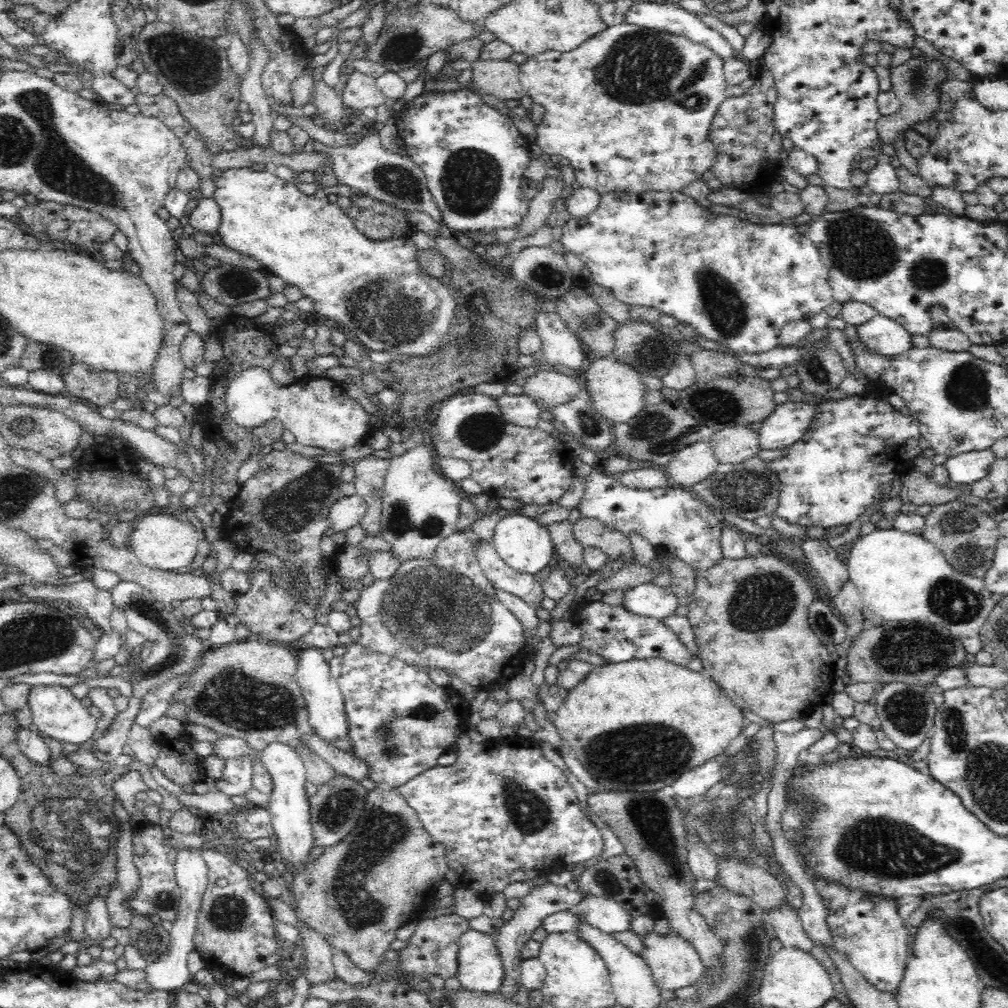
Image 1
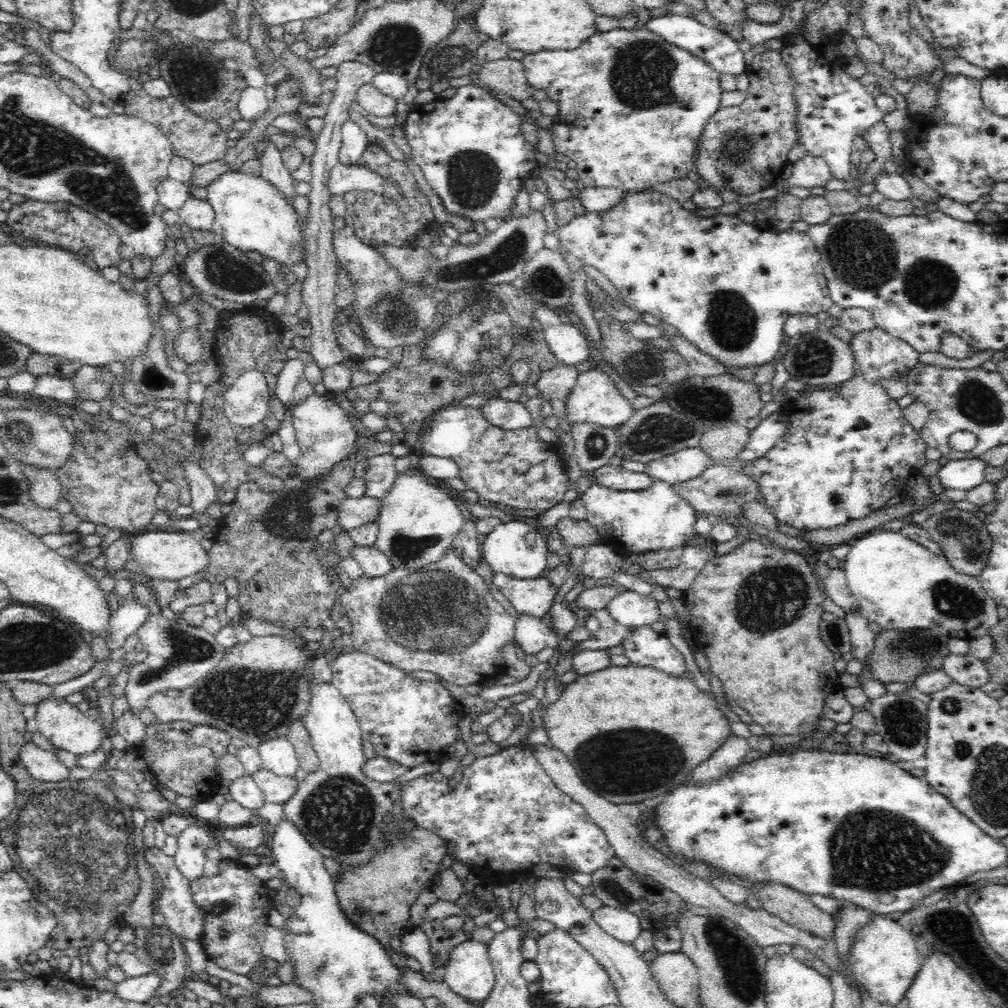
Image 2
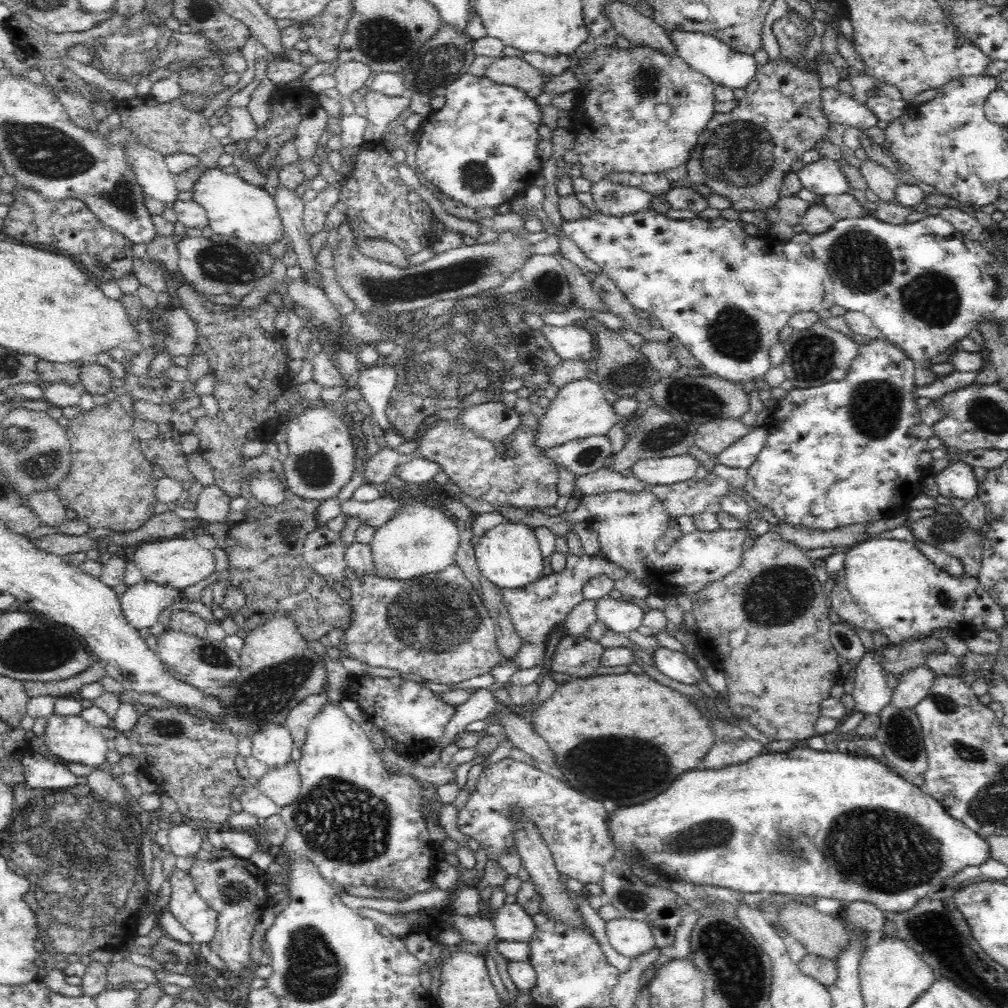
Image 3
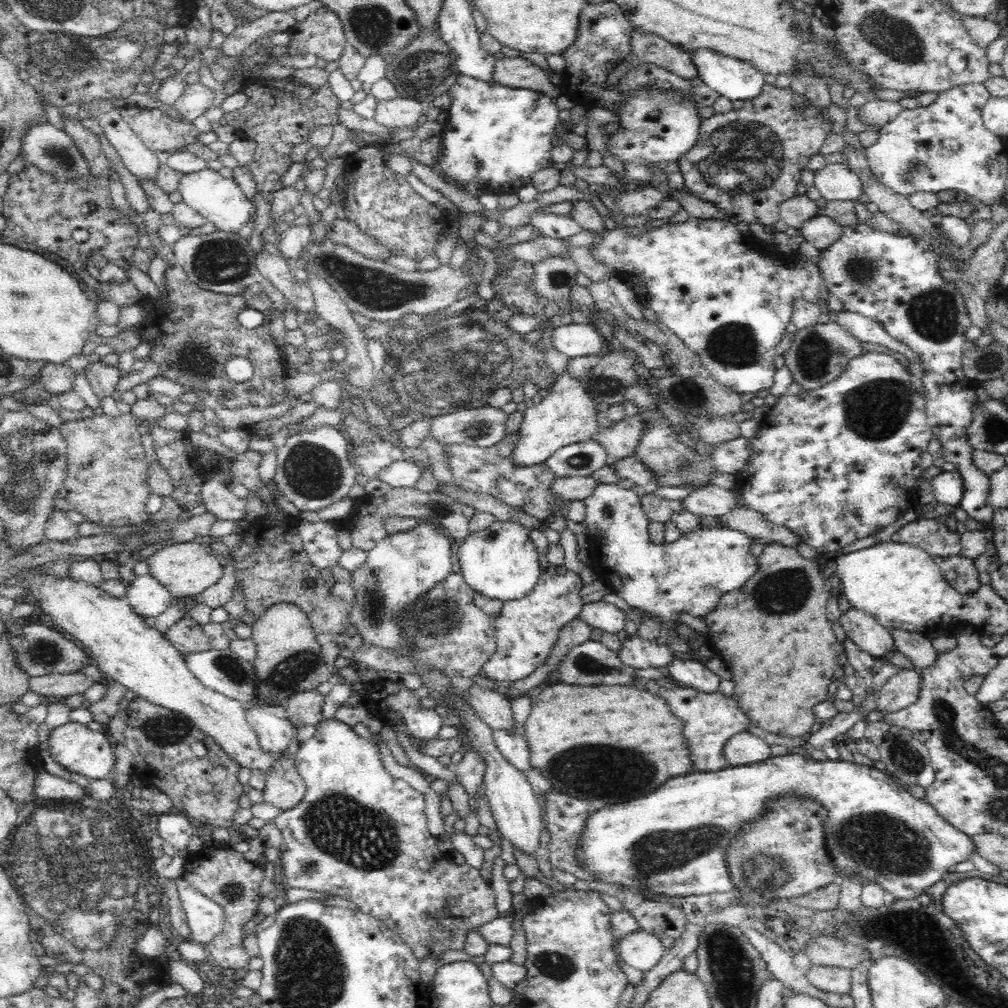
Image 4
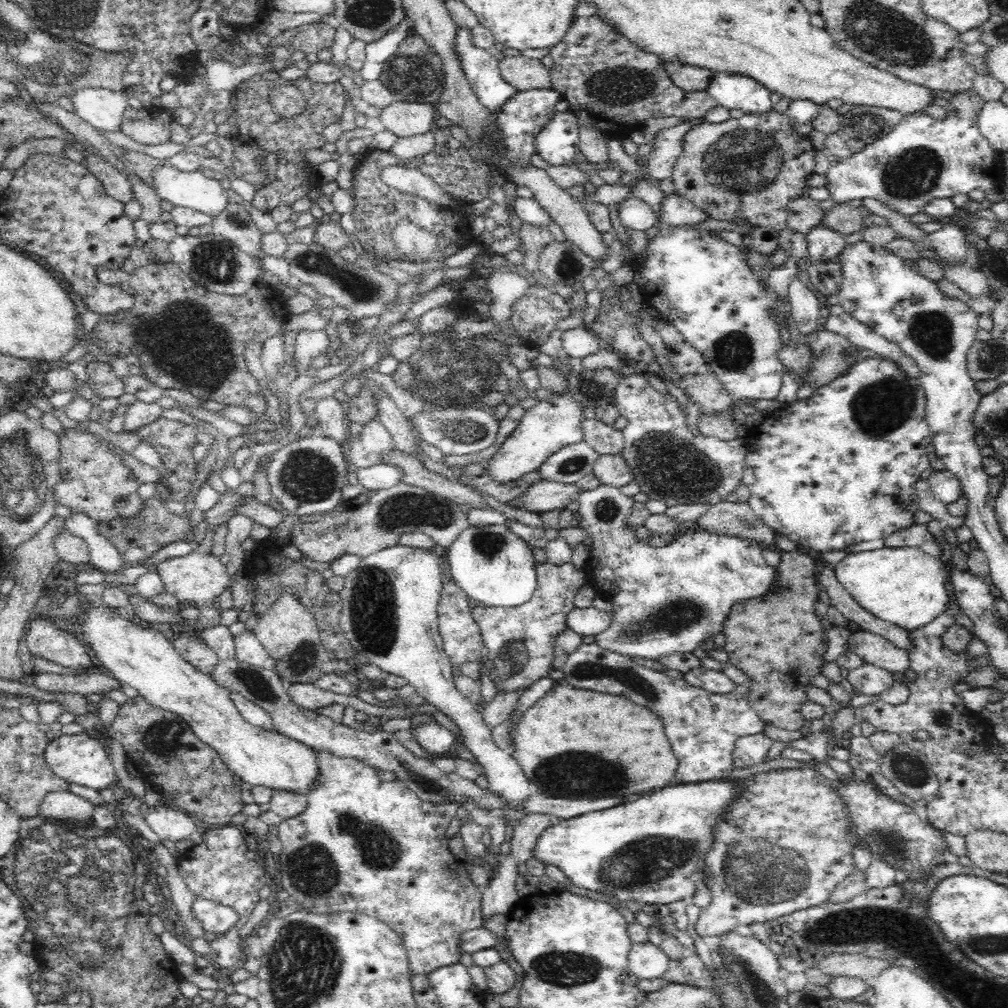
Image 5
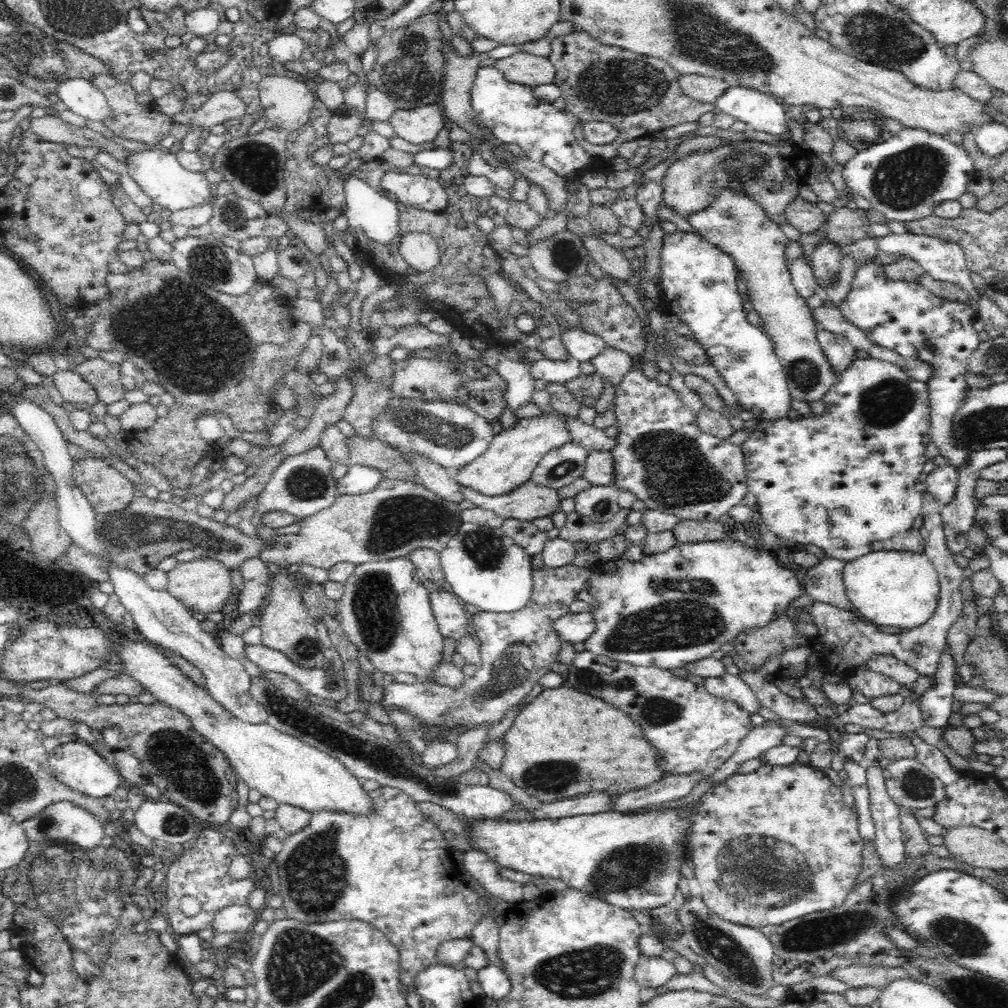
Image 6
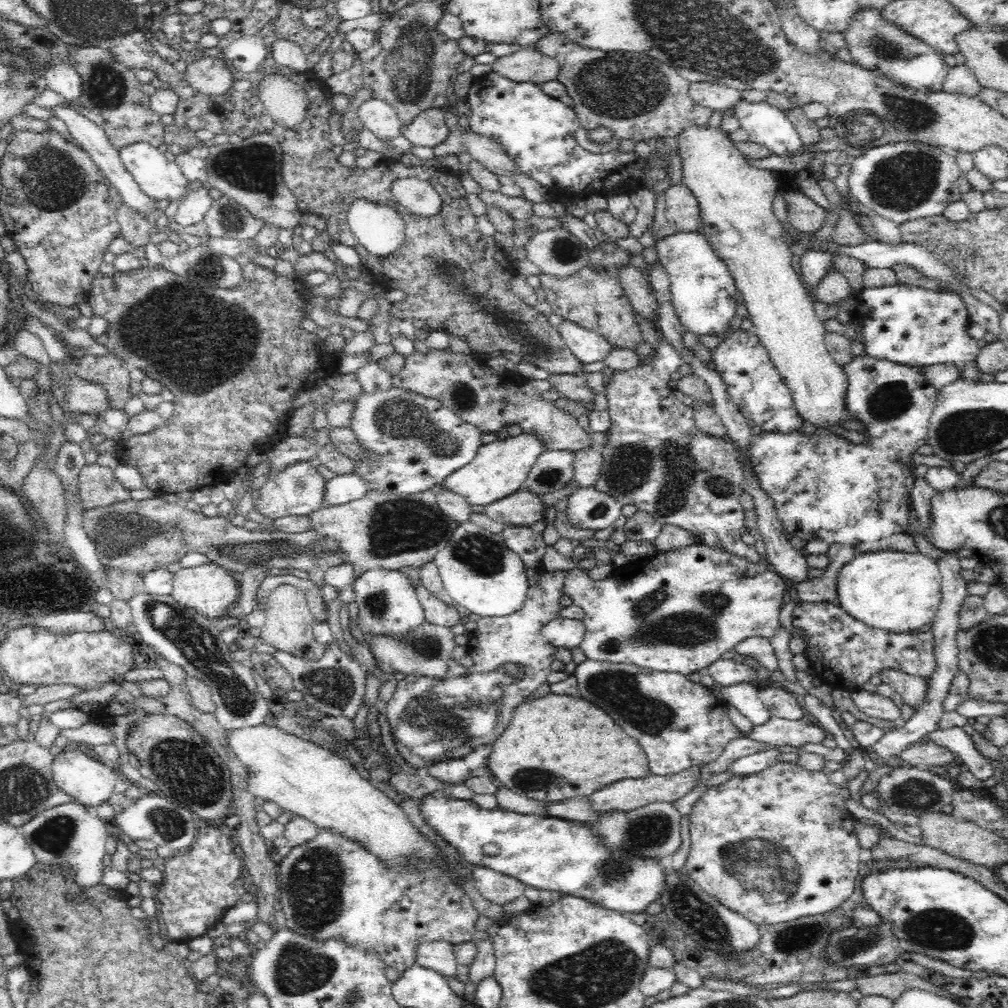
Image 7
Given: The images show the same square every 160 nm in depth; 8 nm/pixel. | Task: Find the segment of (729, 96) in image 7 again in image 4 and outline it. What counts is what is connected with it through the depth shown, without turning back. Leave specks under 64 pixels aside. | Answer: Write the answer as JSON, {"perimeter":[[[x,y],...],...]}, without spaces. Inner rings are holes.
{"perimeter":[[[633,27],[630,46],[631,49],[625,61],[616,64],[614,70],[608,73],[605,88],[616,86],[630,68],[636,64],[642,64],[642,62],[668,69],[684,79],[697,77],[697,68],[693,65],[691,54],[678,49],[656,34],[644,34],[644,31]]]}

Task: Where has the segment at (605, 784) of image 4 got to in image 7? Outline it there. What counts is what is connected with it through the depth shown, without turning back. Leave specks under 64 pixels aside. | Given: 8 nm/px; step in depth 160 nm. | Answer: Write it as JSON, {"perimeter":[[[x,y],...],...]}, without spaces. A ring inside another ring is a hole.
{"perimeter":[[[553,693],[530,698],[515,709],[504,733],[492,742],[486,766],[510,791],[544,803],[589,796],[612,782],[650,774],[640,743],[628,738],[604,710],[584,698]]]}

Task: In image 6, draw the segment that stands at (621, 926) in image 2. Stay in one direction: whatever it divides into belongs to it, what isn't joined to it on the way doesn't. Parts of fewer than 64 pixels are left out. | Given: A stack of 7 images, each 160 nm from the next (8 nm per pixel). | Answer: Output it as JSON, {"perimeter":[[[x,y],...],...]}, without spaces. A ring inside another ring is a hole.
{"perimeter":[[[642,953],[635,964],[635,979],[642,988],[658,988],[674,976],[676,967],[663,956],[646,956]]]}

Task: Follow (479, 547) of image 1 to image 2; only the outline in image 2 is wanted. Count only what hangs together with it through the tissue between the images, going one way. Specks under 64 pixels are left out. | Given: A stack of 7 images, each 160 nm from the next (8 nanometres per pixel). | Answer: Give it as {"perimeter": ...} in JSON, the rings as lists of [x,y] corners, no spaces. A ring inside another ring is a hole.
{"perimeter":[[[492,572],[492,584],[508,598],[518,613],[545,620],[558,592],[558,586],[552,586],[545,576],[519,579]]]}

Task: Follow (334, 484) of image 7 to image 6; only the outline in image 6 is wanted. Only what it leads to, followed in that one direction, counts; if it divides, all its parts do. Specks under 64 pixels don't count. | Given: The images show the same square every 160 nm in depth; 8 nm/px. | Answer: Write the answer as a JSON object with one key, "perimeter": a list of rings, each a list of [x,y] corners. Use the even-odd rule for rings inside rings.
{"perimeter":[[[351,465],[347,473],[336,482],[338,494],[359,495],[374,490],[385,476],[380,470],[368,466]]]}

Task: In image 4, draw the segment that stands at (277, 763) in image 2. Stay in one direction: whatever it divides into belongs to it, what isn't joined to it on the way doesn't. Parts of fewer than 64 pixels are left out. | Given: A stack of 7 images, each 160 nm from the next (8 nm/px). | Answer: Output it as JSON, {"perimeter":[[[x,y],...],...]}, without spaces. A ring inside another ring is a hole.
{"perimeter":[[[251,707],[245,715],[249,726],[258,735],[260,748],[264,752],[286,752],[297,735],[297,730],[287,719],[268,714],[260,707]]]}

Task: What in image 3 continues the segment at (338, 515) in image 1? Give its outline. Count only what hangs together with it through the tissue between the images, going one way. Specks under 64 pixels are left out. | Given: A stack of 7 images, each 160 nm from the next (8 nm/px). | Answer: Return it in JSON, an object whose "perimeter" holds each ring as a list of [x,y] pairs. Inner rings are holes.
{"perimeter":[[[383,493],[382,496],[370,502],[359,502],[353,498],[342,501],[340,512],[344,512],[349,521],[357,521],[377,529],[396,513],[400,513],[400,507],[398,500]]]}

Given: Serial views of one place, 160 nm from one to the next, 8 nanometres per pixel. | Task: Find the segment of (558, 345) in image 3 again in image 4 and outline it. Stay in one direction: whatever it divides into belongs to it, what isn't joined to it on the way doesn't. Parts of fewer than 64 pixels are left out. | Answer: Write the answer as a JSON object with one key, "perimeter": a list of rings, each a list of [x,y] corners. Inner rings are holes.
{"perimeter":[[[587,320],[554,328],[551,339],[558,352],[569,359],[603,354],[606,349],[601,333]]]}

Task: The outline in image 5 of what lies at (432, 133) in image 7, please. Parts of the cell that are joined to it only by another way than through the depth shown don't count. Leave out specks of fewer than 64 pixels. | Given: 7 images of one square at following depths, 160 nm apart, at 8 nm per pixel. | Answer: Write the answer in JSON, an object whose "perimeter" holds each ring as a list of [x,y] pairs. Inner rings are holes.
{"perimeter":[[[394,101],[389,107],[383,108],[379,120],[390,131],[399,137],[426,134],[435,128],[438,117],[435,105],[419,102]]]}

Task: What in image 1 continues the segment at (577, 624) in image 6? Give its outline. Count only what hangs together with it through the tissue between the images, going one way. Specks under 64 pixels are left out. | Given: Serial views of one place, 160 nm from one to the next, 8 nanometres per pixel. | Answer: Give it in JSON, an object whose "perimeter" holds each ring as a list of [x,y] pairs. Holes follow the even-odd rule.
{"perimeter":[[[651,581],[628,589],[622,596],[622,607],[630,613],[658,620],[676,614],[680,601],[668,587]]]}

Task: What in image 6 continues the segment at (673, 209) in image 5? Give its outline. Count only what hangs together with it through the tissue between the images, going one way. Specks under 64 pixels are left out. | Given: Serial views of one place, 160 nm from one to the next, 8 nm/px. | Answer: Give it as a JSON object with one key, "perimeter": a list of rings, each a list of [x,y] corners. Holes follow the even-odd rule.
{"perimeter":[[[721,189],[717,198],[704,210],[688,216],[688,223],[705,240],[708,240],[725,254],[730,254],[736,267],[738,267],[738,274],[746,279],[750,297],[748,300],[752,303],[753,310],[758,312],[762,319],[762,329],[772,339],[776,356],[780,359],[780,364],[786,373],[791,396],[808,404],[812,401],[822,401],[824,393],[828,392],[832,384],[837,381],[838,373],[833,370],[819,345],[816,336],[818,325],[813,311],[810,310],[806,300],[802,299],[792,284],[789,264],[786,263],[786,248],[790,241],[780,230],[779,224],[774,223],[772,219],[764,215],[764,211],[760,209],[760,205],[754,199],[728,189]]]}

